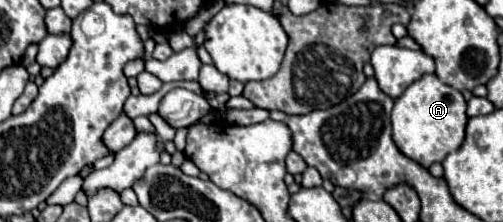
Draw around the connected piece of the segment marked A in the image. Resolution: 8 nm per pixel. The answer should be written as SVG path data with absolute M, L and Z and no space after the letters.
M423 75L411 83L405 93L395 99L391 113L393 123L393 141L403 155L429 167L435 161L443 161L447 153L459 149L465 137L467 125L467 101L461 91L445 85L437 75Z

